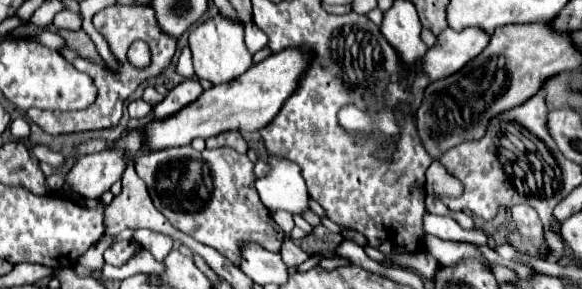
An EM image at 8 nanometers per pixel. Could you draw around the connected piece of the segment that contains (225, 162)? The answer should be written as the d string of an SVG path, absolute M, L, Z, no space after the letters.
M191 145L149 151L139 155L137 167L145 167L145 183L155 207L167 221L191 235L195 241L217 249L223 257L239 265L239 241L257 241L267 251L279 253L285 233L273 223L271 211L263 207L253 179L253 163L247 155L231 147L205 149L197 153Z

